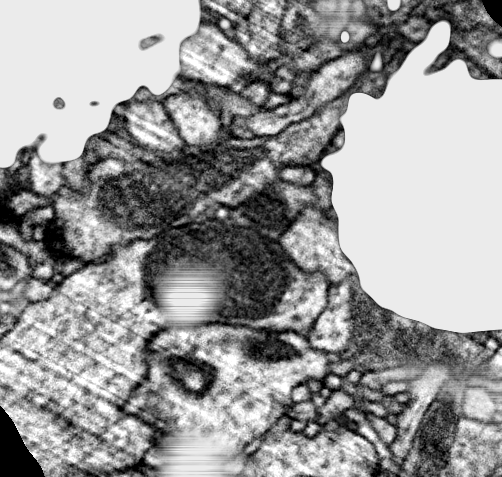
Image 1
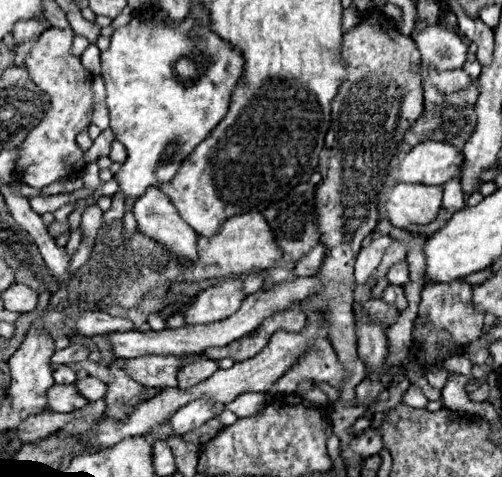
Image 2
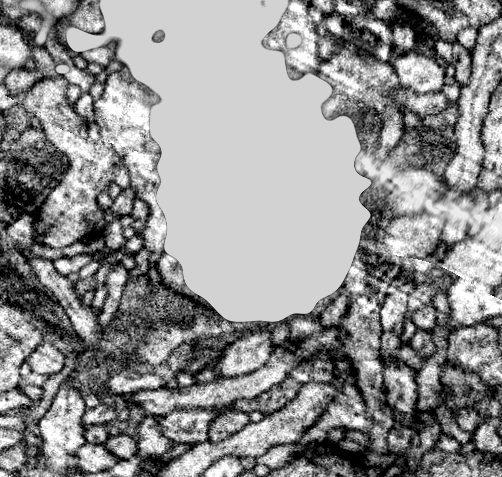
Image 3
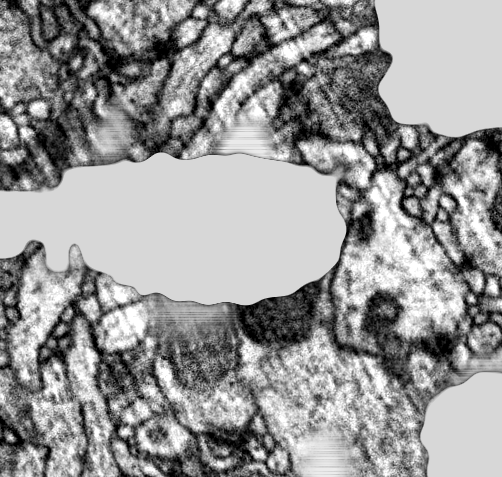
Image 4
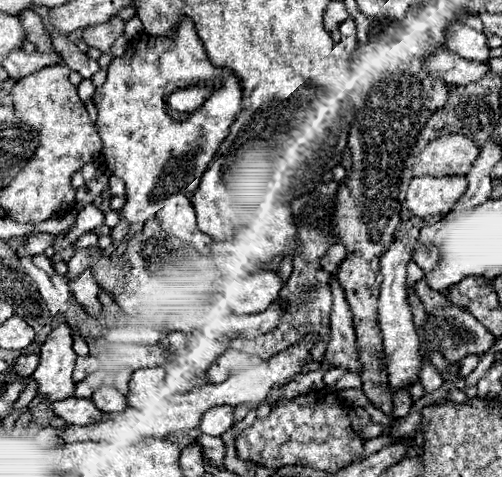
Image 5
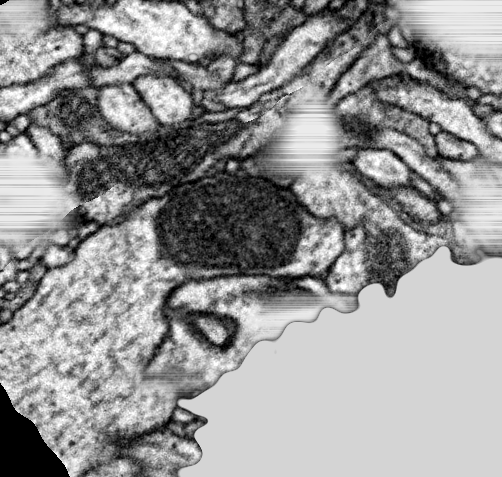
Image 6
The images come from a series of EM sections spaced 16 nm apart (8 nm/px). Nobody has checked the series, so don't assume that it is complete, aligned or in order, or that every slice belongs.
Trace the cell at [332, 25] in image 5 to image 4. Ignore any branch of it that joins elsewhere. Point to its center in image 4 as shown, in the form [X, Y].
[277, 461]

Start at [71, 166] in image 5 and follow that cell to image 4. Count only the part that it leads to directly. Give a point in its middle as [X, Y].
[473, 176]

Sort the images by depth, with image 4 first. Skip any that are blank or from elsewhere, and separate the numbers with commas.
4, 2, 3, 1, 6, 5

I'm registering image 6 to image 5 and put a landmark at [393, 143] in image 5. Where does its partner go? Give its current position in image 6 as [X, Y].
[146, 163]

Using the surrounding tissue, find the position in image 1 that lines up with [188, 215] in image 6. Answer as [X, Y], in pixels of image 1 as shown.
[175, 259]

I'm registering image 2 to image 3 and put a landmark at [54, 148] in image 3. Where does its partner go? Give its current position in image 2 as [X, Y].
[35, 87]

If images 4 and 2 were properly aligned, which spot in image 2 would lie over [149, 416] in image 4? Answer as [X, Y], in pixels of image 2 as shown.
[444, 72]

